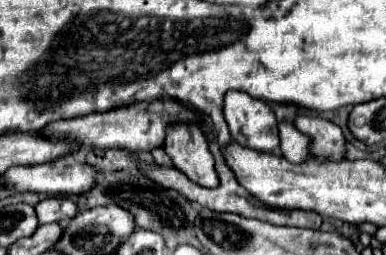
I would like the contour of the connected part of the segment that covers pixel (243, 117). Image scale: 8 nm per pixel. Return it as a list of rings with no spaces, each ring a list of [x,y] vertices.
[[[239,91],[227,93],[223,115],[235,143],[257,151],[275,151],[279,147],[277,119],[263,99]]]

